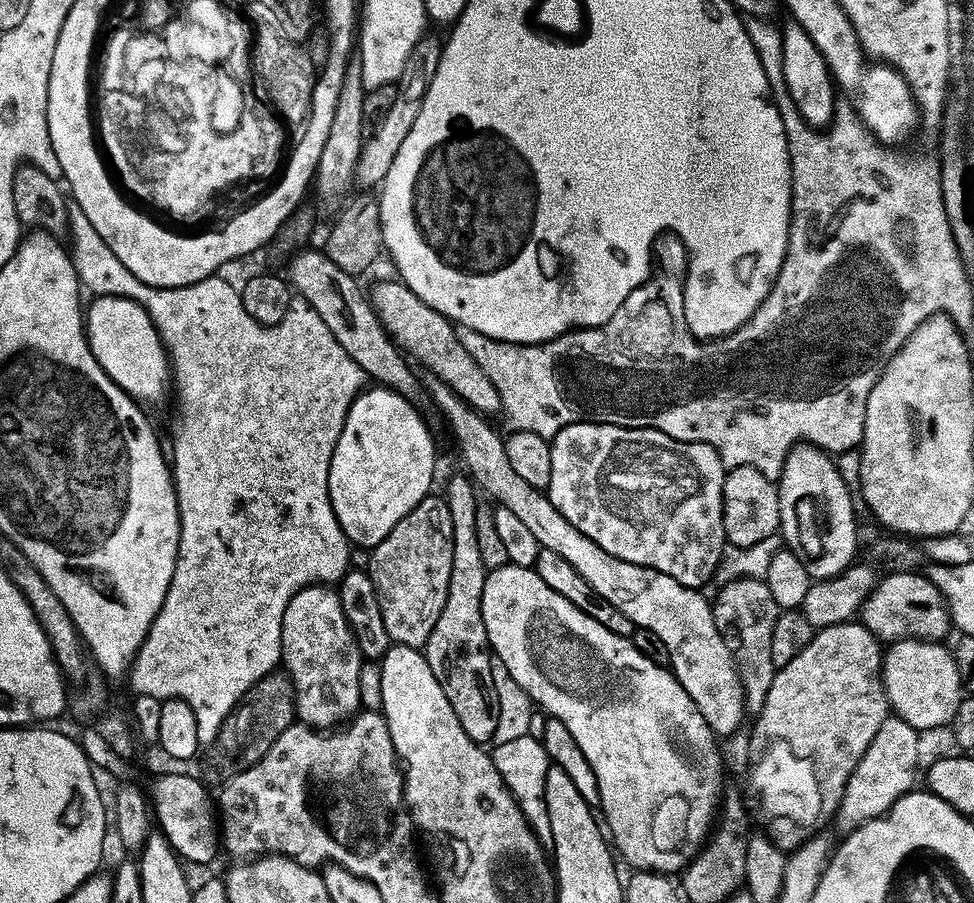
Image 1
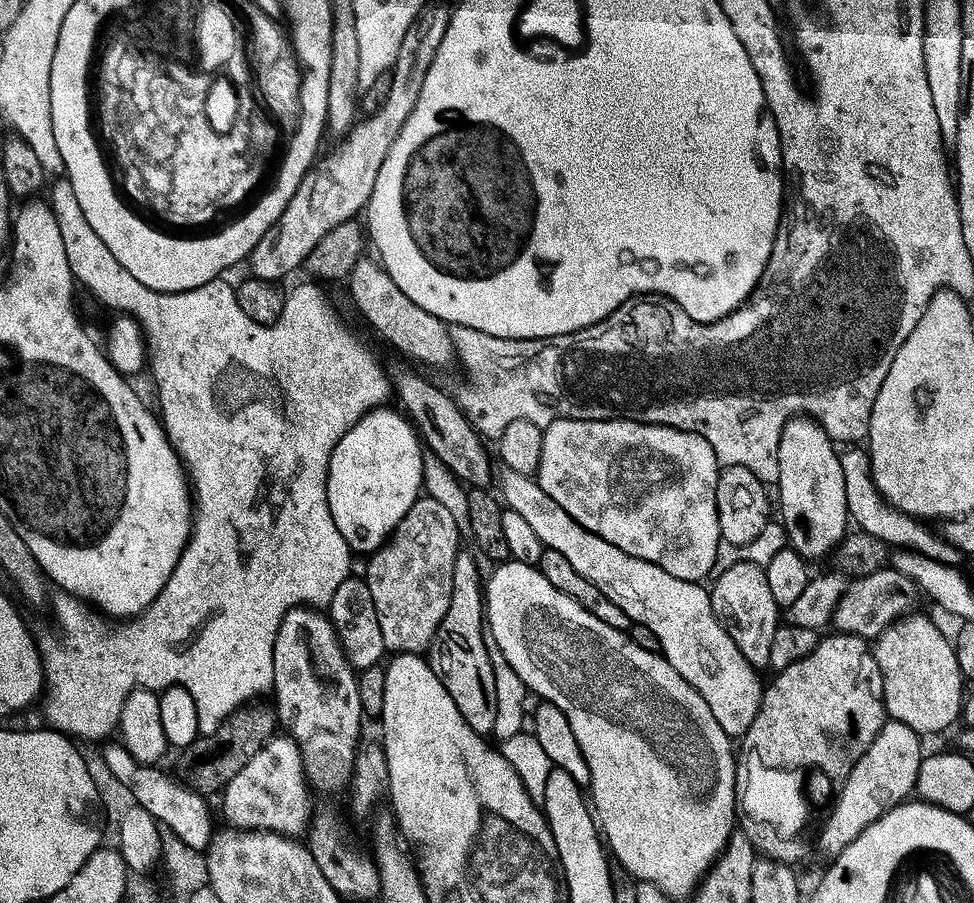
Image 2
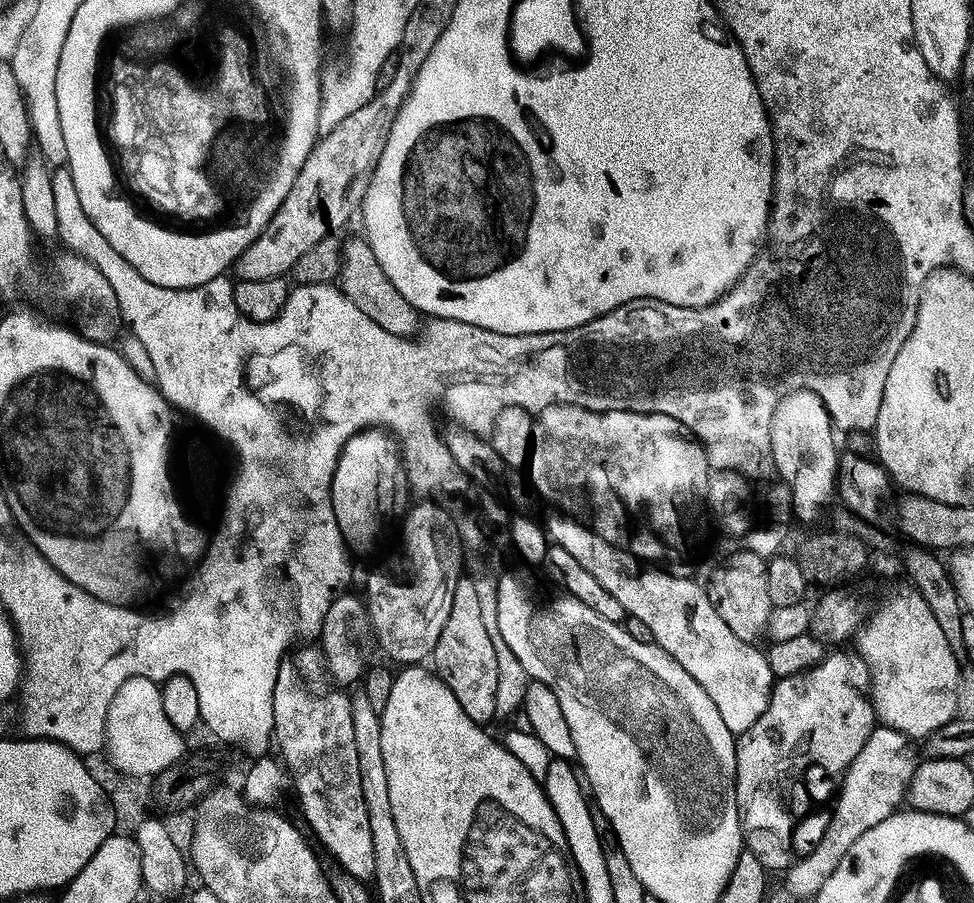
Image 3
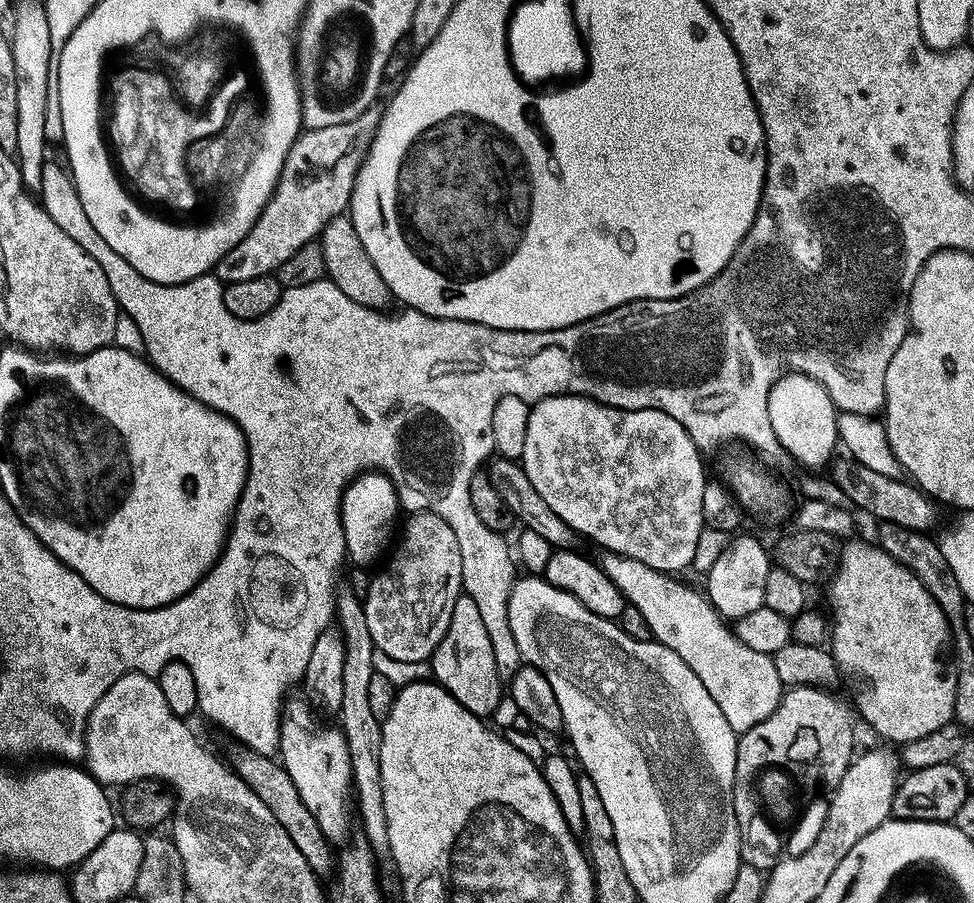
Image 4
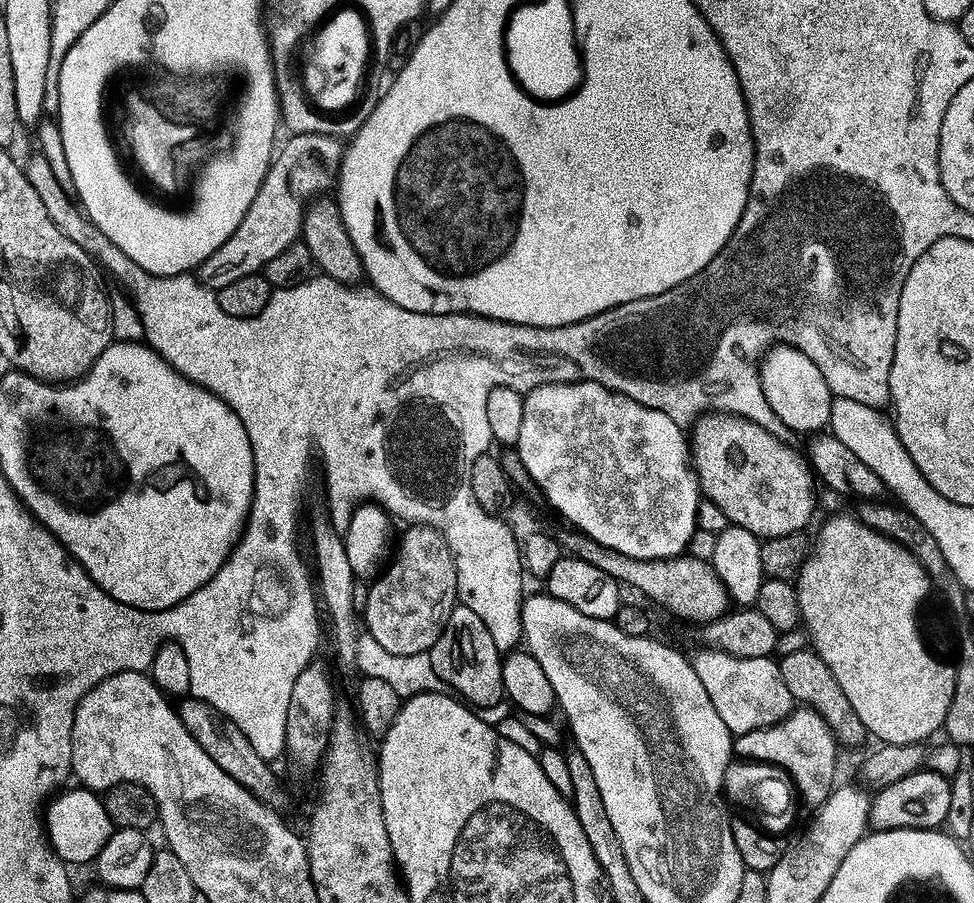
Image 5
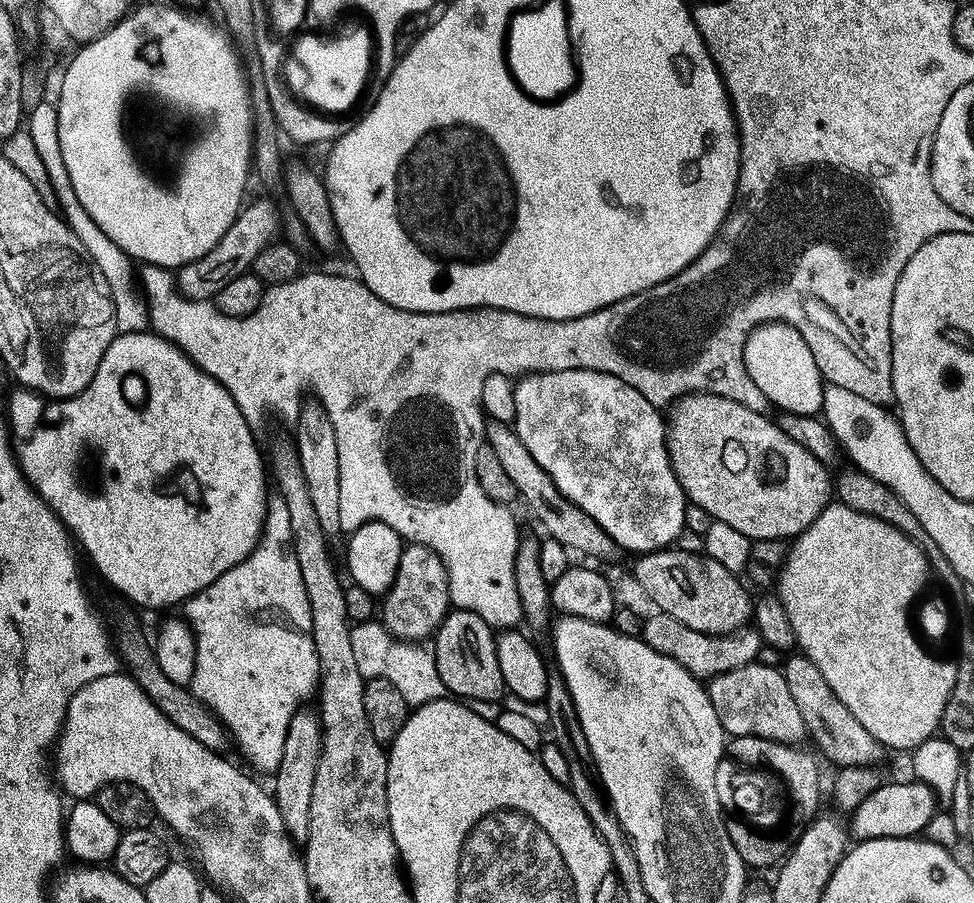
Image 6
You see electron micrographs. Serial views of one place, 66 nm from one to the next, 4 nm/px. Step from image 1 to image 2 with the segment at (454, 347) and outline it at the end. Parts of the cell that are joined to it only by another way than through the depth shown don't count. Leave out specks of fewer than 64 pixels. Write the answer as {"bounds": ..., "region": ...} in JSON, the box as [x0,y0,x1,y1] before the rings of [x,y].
{"bounds":[346,258,454,368],"region":[[[361,258],[349,274],[346,287],[352,295],[352,302],[364,315],[369,326],[392,348],[397,348],[404,356],[440,368],[443,364],[453,363],[454,349],[449,325],[430,314],[430,310],[422,310],[418,302],[412,301],[402,289],[396,285],[394,278],[385,270],[383,264],[375,259]]]}

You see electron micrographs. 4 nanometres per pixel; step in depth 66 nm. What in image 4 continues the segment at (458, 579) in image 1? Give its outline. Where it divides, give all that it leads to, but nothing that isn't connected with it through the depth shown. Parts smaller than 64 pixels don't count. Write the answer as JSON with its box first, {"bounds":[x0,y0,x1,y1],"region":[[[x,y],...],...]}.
{"bounds":[430,595,502,718],"region":[[[460,595],[454,601],[454,614],[450,614],[450,626],[446,626],[446,634],[442,642],[434,650],[430,661],[435,683],[440,684],[466,710],[481,718],[488,715],[500,704],[500,687],[502,681],[498,674],[498,666],[494,662],[494,646],[490,646],[490,638],[486,635],[486,626],[482,622],[482,614],[474,598]]]}

